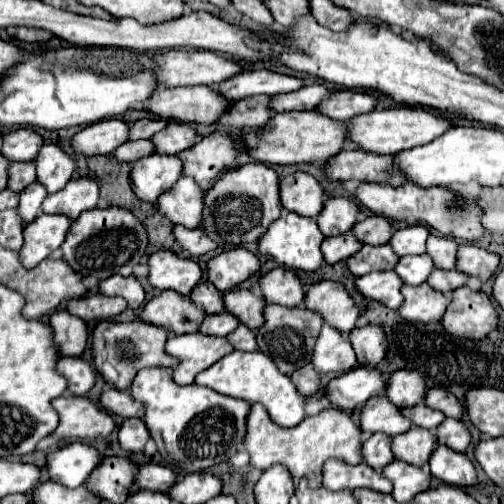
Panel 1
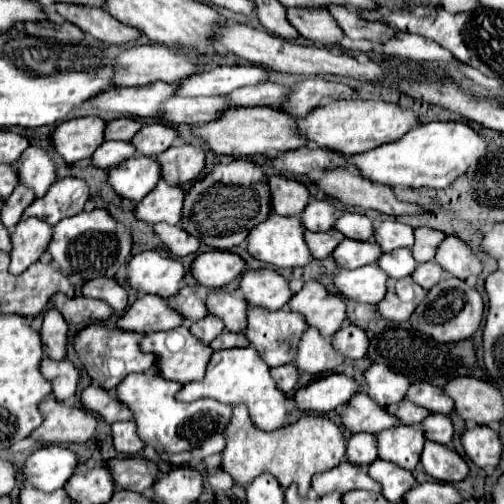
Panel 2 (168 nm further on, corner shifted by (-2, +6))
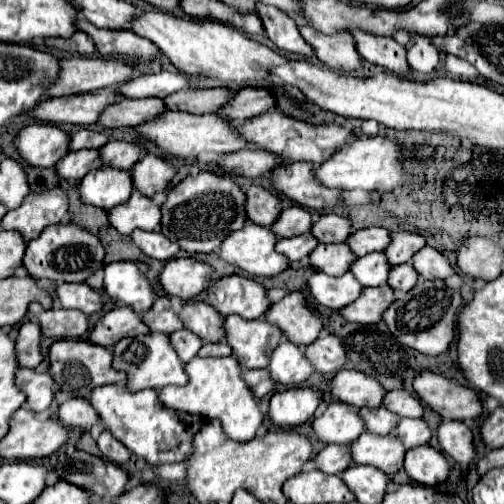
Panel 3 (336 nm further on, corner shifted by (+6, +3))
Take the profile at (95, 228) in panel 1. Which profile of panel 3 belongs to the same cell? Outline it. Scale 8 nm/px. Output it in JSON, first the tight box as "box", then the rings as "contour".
{"box":[24,224,104,284],"contour":[[[54,224],[50,228],[44,228],[38,238],[28,242],[24,266],[32,278],[50,278],[56,284],[86,282],[86,278],[104,268],[104,256],[104,246],[100,244],[98,236],[92,236],[92,232],[76,228],[76,224]]]}

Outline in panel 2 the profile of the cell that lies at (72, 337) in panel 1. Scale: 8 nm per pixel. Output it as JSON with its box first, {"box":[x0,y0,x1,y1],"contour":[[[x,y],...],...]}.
{"box":[40,309,68,361],"contour":[[[56,309],[44,313],[44,323],[40,327],[40,339],[44,353],[56,361],[66,357],[66,343],[68,343],[68,325],[64,317]]]}

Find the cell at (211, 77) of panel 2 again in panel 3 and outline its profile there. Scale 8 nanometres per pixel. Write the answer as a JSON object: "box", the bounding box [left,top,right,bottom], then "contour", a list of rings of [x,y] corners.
{"box":[120,72,190,98],"contour":[[[160,72],[160,74],[142,74],[128,84],[120,86],[124,98],[164,98],[172,92],[190,88],[190,76],[180,72]]]}

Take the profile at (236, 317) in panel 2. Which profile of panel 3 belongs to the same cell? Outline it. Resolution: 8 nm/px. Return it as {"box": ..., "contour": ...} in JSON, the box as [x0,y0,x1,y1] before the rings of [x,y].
{"box":[180,302,226,342],"contour":[[[186,302],[180,318],[188,330],[198,334],[204,342],[226,342],[224,316],[208,302]]]}

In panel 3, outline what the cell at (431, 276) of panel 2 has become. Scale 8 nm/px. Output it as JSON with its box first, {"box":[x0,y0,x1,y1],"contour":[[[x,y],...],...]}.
{"box":[388,262,420,292],"contour":[[[406,262],[406,264],[394,266],[394,268],[390,270],[388,284],[390,284],[394,290],[398,290],[398,292],[408,292],[408,290],[412,290],[412,288],[416,286],[418,278],[420,278],[420,274],[412,268],[410,262]]]}

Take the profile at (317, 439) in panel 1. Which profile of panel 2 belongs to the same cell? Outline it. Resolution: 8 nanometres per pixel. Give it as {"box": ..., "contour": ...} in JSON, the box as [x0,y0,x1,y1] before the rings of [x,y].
{"box":[220,405,346,497],"contour":[[[236,405],[230,423],[224,429],[224,437],[226,447],[220,453],[220,469],[228,473],[236,485],[246,487],[258,475],[270,473],[276,477],[280,487],[290,487],[292,483],[296,483],[300,497],[308,495],[312,475],[336,467],[346,455],[346,439],[342,429],[334,421],[316,415],[304,415],[292,425],[266,433],[252,425],[244,405]]]}

